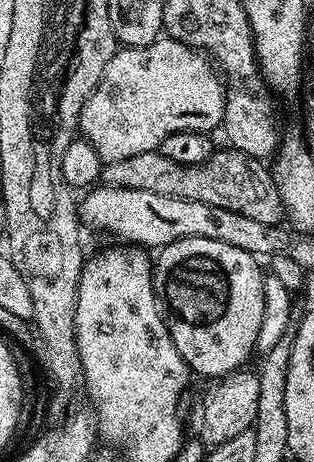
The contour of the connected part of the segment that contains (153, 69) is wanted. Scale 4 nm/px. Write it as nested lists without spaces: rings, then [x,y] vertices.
[[[160,37],[144,47],[123,47],[105,65],[105,73],[97,89],[85,101],[79,114],[78,130],[82,138],[97,149],[104,163],[137,157],[137,153],[158,151],[165,137],[182,131],[211,133],[222,124],[225,113],[225,84],[212,60],[202,50]]]

